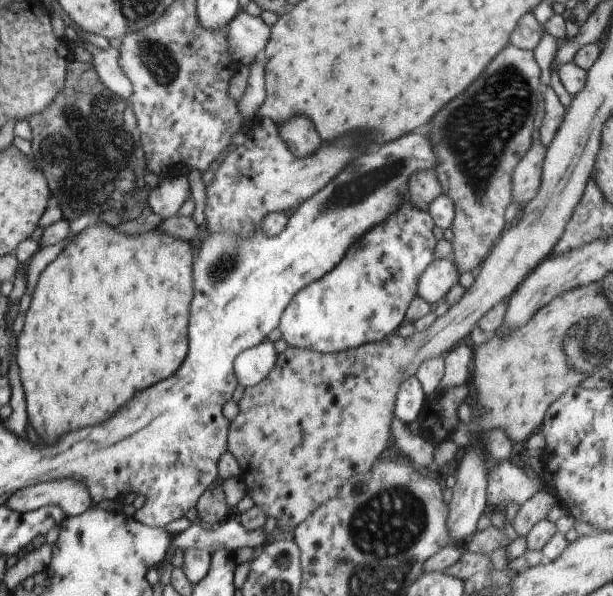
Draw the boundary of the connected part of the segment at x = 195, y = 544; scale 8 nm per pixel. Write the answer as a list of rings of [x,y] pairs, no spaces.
[[[225,519],[215,529],[191,525],[182,534],[174,535],[174,537],[180,542],[183,551],[201,548],[211,555],[219,548],[225,548],[230,553],[234,553],[241,547],[261,547],[267,535],[263,526],[248,530],[238,519]]]

